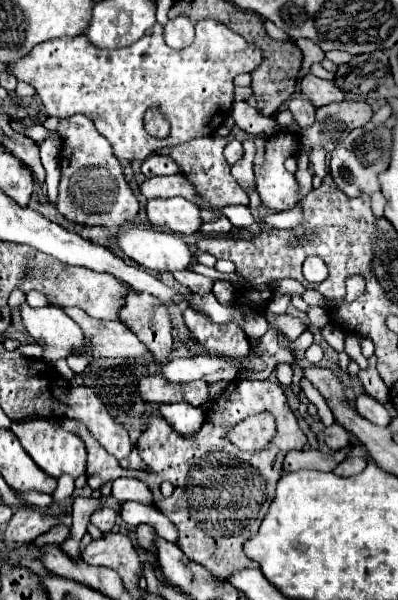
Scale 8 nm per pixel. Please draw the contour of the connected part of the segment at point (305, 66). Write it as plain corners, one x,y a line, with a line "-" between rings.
296,39
294,43
302,49
304,59
299,76
305,76
309,73
312,63
320,63
324,59
324,51
318,45
314,45
310,39

